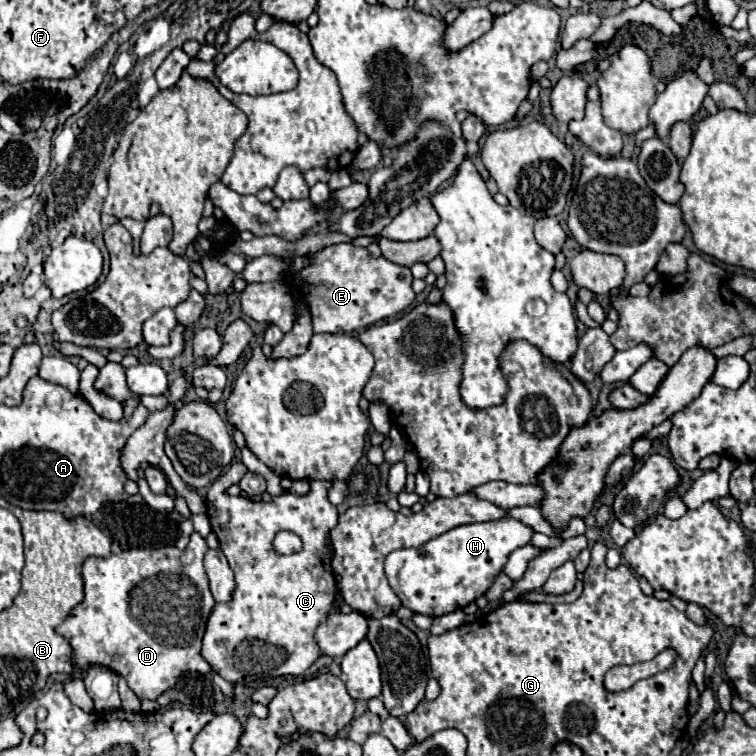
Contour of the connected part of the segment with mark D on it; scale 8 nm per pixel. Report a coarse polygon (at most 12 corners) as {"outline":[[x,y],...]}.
{"outline":[[130,548],[82,566],[58,632],[140,700],[184,672],[216,602],[186,550]]}

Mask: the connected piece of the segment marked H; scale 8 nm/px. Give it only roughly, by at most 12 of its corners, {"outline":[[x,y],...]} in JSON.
{"outline":[[514,518],[390,552],[404,608],[444,616],[492,586],[528,544]]}

